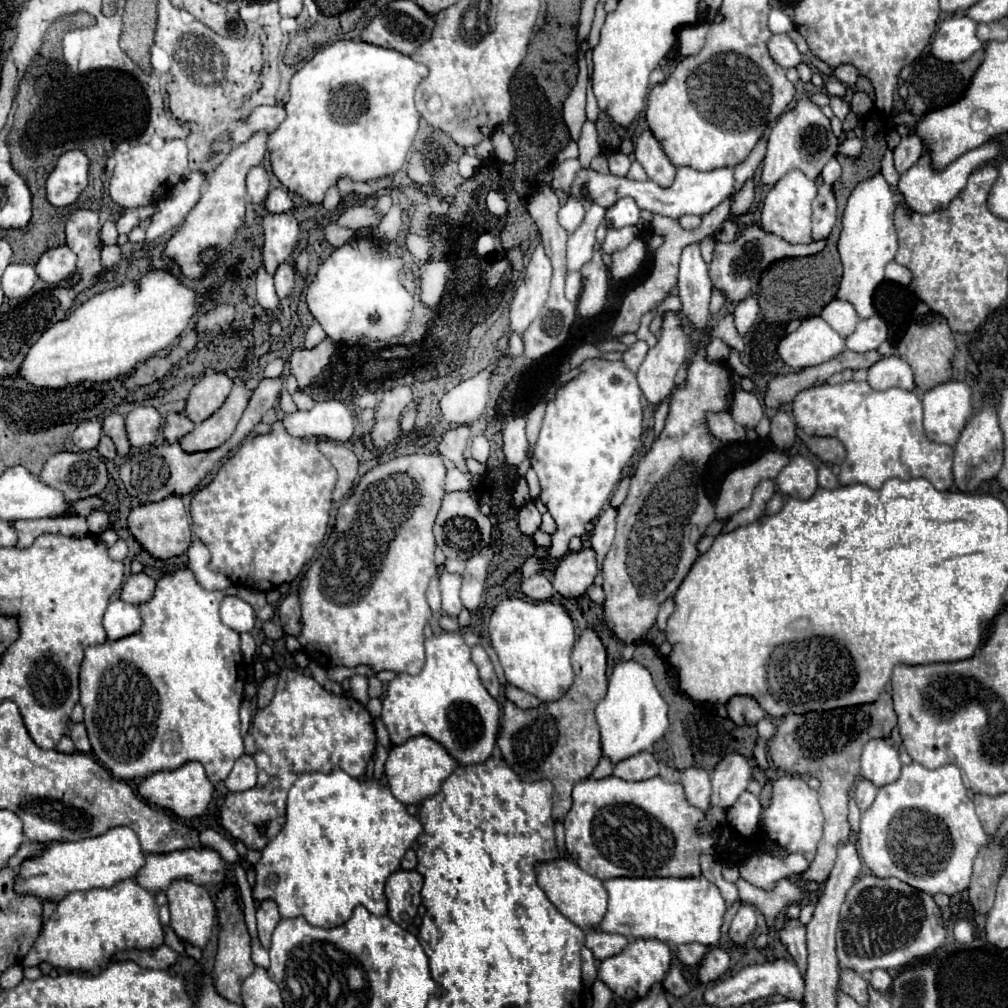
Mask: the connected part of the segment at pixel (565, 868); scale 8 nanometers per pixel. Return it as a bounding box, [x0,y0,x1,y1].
[536,858,608,930]

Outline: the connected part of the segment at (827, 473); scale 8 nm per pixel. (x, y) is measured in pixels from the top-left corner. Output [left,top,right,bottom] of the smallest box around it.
[818,466,838,488]

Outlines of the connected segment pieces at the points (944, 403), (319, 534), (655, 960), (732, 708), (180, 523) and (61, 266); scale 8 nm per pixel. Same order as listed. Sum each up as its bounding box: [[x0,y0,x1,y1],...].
[[922,382,974,446],[192,420,336,592],[598,940,682,1000],[726,696,766,726],[128,494,190,558],[34,246,76,286]]

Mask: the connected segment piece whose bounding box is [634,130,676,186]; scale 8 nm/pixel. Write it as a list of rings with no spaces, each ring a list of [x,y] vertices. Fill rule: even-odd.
[[[644,130],[640,134],[640,138],[636,140],[634,156],[642,164],[642,168],[646,170],[650,180],[658,182],[660,186],[670,186],[672,184],[674,174],[676,174],[676,166],[664,154],[660,142],[654,138],[654,134],[650,130]]]

